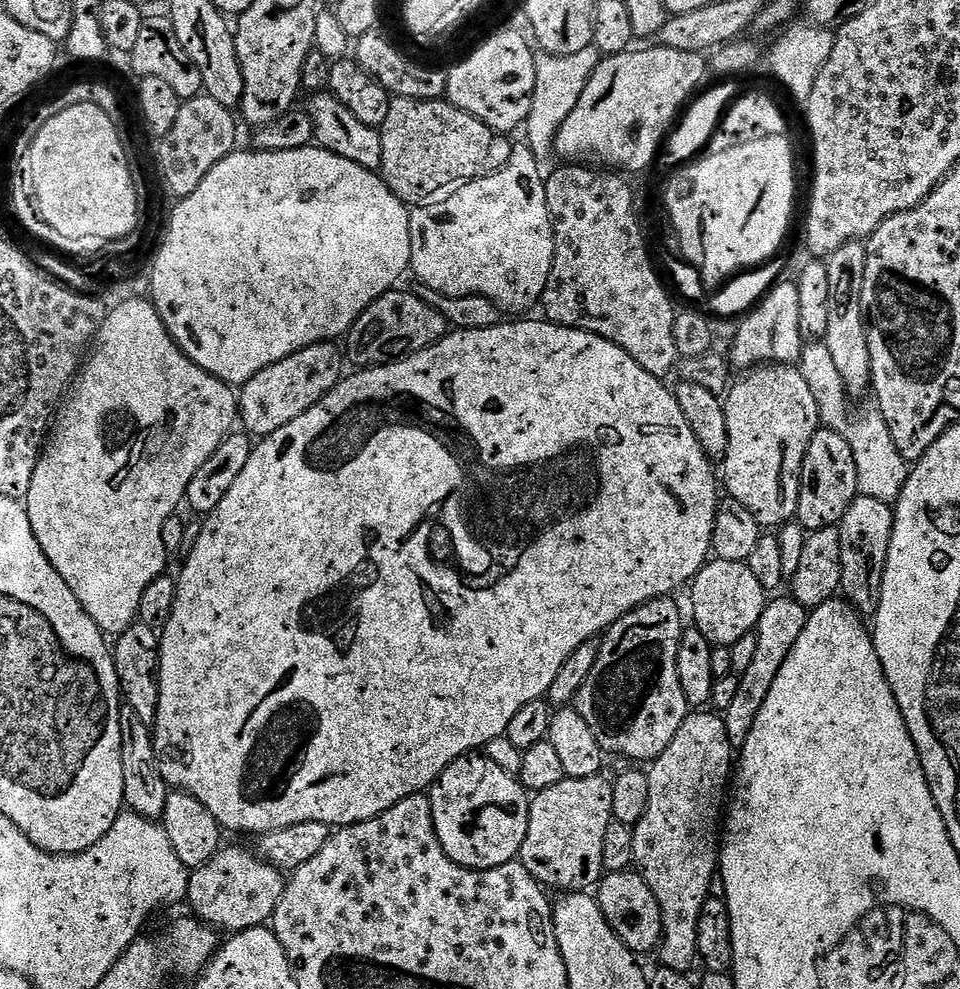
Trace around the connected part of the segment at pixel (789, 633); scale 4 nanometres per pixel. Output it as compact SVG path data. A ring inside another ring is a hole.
M790 596L771 600L761 609L758 623L754 629L756 642L750 660L739 675L736 696L732 704L724 711L724 721L727 726L728 740L733 749L743 749L749 730L752 729L754 718L769 693L774 678L784 665L789 650L796 644L800 633L805 628L808 610Z

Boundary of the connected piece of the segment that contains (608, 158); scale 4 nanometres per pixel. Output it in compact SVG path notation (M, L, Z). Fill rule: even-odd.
M655 47L644 48L641 52L627 50L616 55L605 55L601 59L593 70L592 77L586 82L585 90L578 98L574 110L554 132L556 152L564 159L561 161L583 162L588 166L603 166L608 170L623 170L625 173L644 172L655 160L657 162L658 153L670 129L689 103L688 95L703 82L704 75L708 72L708 64L704 61L707 59L699 52Z

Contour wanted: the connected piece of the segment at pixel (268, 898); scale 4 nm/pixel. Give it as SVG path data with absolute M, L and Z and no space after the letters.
M227 848L191 873L187 903L192 903L193 910L197 912L193 913L203 923L216 930L225 928L228 934L267 925L280 905L280 895L286 887L285 873L259 855L251 856L240 848Z

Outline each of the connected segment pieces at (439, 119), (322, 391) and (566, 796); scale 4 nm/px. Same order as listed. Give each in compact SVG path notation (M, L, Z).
M401 96L393 99L379 134L384 151L382 179L388 189L409 206L427 204L453 186L500 171L508 163L514 147L507 135L488 127L469 112L455 108L444 98L411 100Z
M329 342L303 348L290 354L290 358L282 358L282 362L274 362L274 366L266 366L266 370L254 374L250 382L243 384L241 392L244 393L238 396L238 416L253 437L263 438L274 434L274 430L282 430L282 426L306 414L306 410L340 383L340 352L336 347Z
M565 778L539 793L531 801L526 842L520 847L518 860L534 879L539 880L541 885L549 889L552 887L564 888L560 890L584 890L589 887L587 884L595 885L605 875L604 840L606 830L614 823L613 814L609 811L612 797L607 791L599 792L598 789L588 788L588 786L590 786L588 780Z

